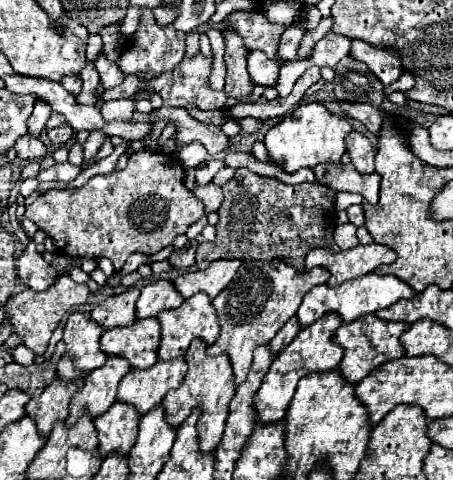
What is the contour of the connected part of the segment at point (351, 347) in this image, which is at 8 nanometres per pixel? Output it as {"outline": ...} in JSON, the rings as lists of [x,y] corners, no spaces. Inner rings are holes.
{"outline":[[[366,314],[364,318],[358,318],[350,324],[342,324],[334,332],[334,342],[342,346],[344,358],[340,362],[340,374],[344,380],[358,384],[362,378],[366,378],[374,368],[382,366],[388,360],[396,360],[404,356],[404,348],[400,344],[400,336],[410,328],[406,322],[384,322],[376,318],[374,314]]]}

